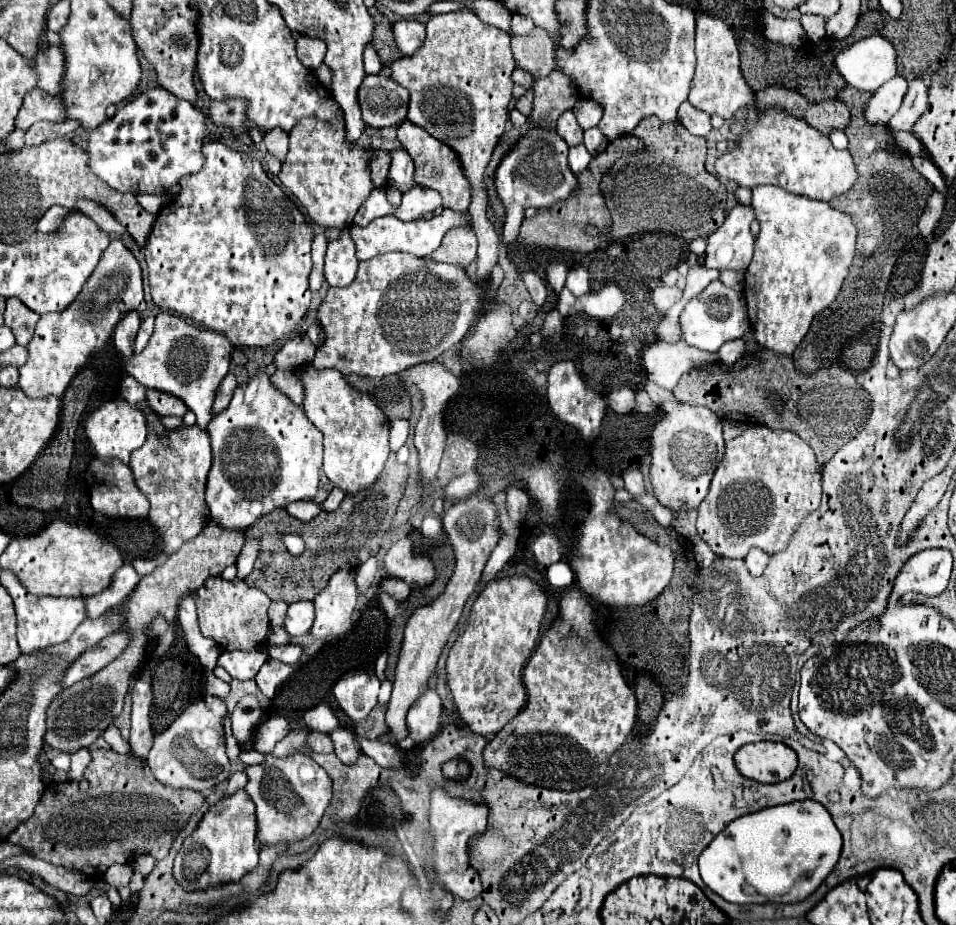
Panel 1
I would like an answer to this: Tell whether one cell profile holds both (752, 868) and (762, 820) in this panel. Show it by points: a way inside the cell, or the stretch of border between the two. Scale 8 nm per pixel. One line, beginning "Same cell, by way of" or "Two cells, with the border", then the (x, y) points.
Same cell, by way of (758, 844)

